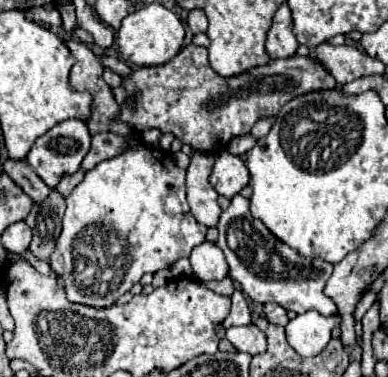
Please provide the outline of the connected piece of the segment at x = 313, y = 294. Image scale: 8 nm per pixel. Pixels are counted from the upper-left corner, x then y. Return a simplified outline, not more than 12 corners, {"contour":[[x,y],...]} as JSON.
{"contour":[[234,196],[218,222],[228,276],[256,302],[334,316],[332,266],[298,256]]}

